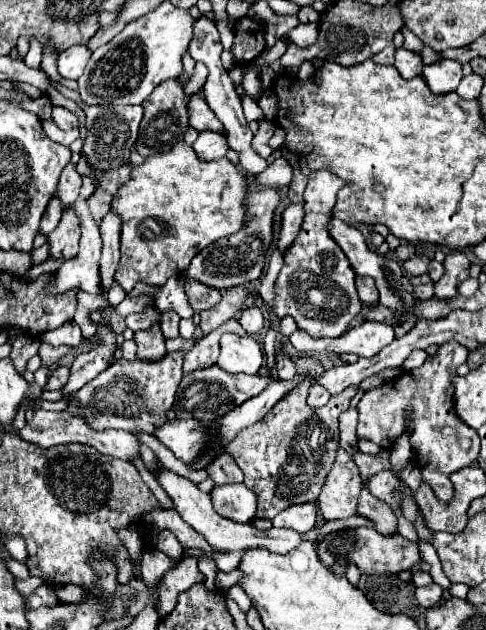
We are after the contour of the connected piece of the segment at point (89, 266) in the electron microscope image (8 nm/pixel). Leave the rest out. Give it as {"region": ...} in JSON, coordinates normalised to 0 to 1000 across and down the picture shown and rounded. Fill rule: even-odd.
{"region":[[[158,316],[150,332],[167,344],[167,367],[171,367],[163,402],[158,408],[150,408],[150,414],[134,414],[117,427],[113,443],[97,452],[97,465],[130,465],[150,456],[163,456],[167,462],[220,471],[220,465],[208,459],[208,433],[204,433],[204,411],[208,411],[204,360],[187,344],[175,316]]]}

